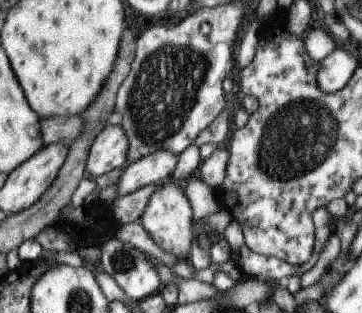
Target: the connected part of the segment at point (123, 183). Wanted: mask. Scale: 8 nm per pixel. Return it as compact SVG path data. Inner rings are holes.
M157 150L130 163L119 180L117 195L131 194L136 188L152 184L161 185L169 180L178 163L178 157L169 150Z

